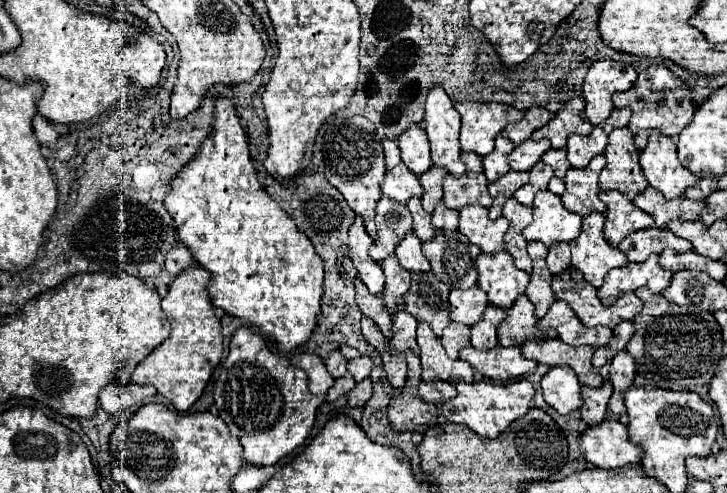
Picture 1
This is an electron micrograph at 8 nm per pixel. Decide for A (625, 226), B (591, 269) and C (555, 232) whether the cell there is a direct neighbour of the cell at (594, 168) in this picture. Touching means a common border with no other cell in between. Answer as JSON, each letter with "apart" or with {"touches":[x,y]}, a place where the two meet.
{"A":{"touches":[602,201]},"B":{"touches":[593,212]},"C":{"touches":[568,209]}}

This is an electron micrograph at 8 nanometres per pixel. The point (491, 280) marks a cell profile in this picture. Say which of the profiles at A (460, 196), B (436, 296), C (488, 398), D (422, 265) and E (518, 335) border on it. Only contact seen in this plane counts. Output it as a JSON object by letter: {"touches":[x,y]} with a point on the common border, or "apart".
{"A":"apart","B":"apart","C":"apart","D":"apart","E":{"touches":[514,301]}}

